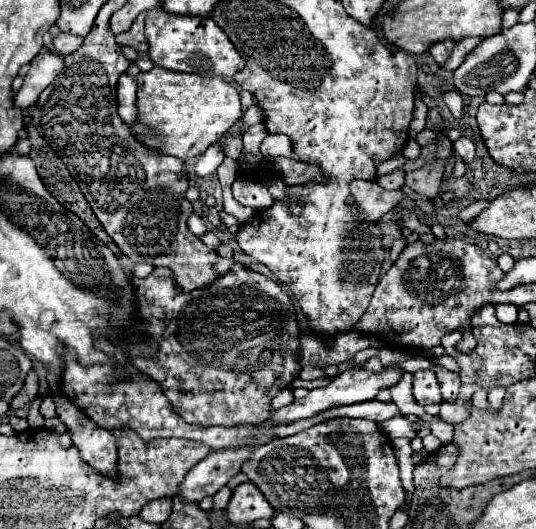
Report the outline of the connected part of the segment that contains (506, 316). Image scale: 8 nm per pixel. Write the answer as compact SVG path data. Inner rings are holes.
M497 304L495 312L501 322L517 322L517 306L513 304Z

